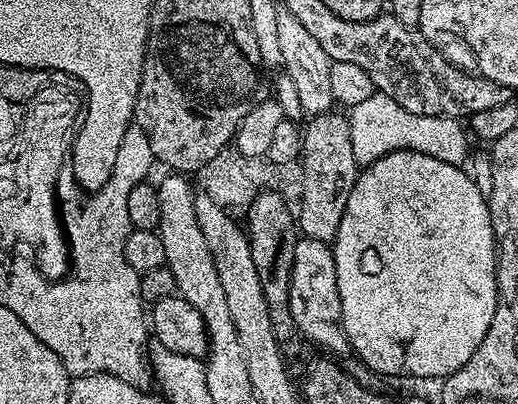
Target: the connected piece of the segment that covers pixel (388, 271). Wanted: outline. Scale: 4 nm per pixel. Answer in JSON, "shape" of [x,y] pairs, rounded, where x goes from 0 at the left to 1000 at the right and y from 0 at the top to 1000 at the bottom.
{"shape":[[[766,369],[726,394],[726,403],[705,411],[680,463],[680,483],[672,483],[672,512],[664,512],[664,542],[656,542],[656,562],[641,599],[649,651],[649,710],[656,720],[660,807],[668,822],[668,839],[676,847],[681,881],[747,936],[770,926],[863,936],[888,908],[896,908],[903,889],[911,889],[911,869],[923,864],[934,829],[942,829],[942,809],[950,809],[950,780],[958,780],[961,748],[961,681],[946,500],[932,460],[929,468],[898,428],[900,423],[898,416],[873,403],[834,394],[834,384],[819,384],[793,369]]]}

